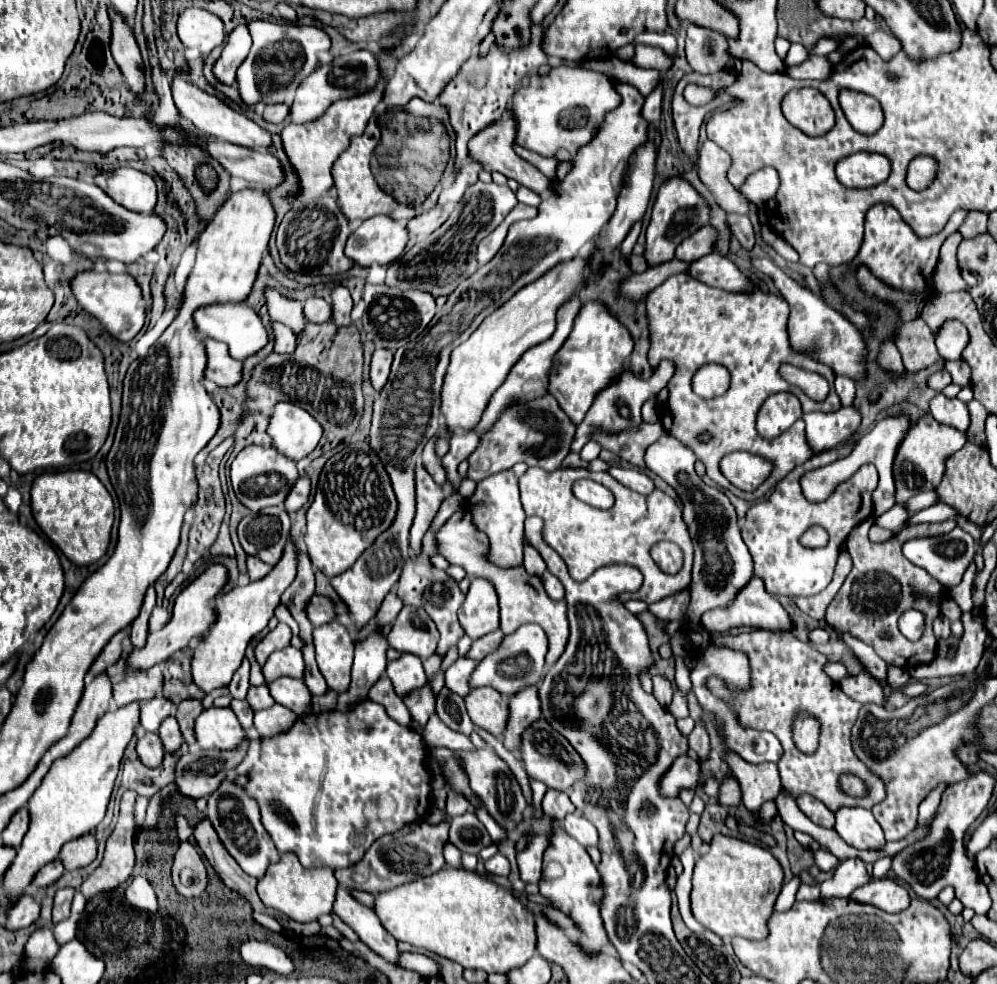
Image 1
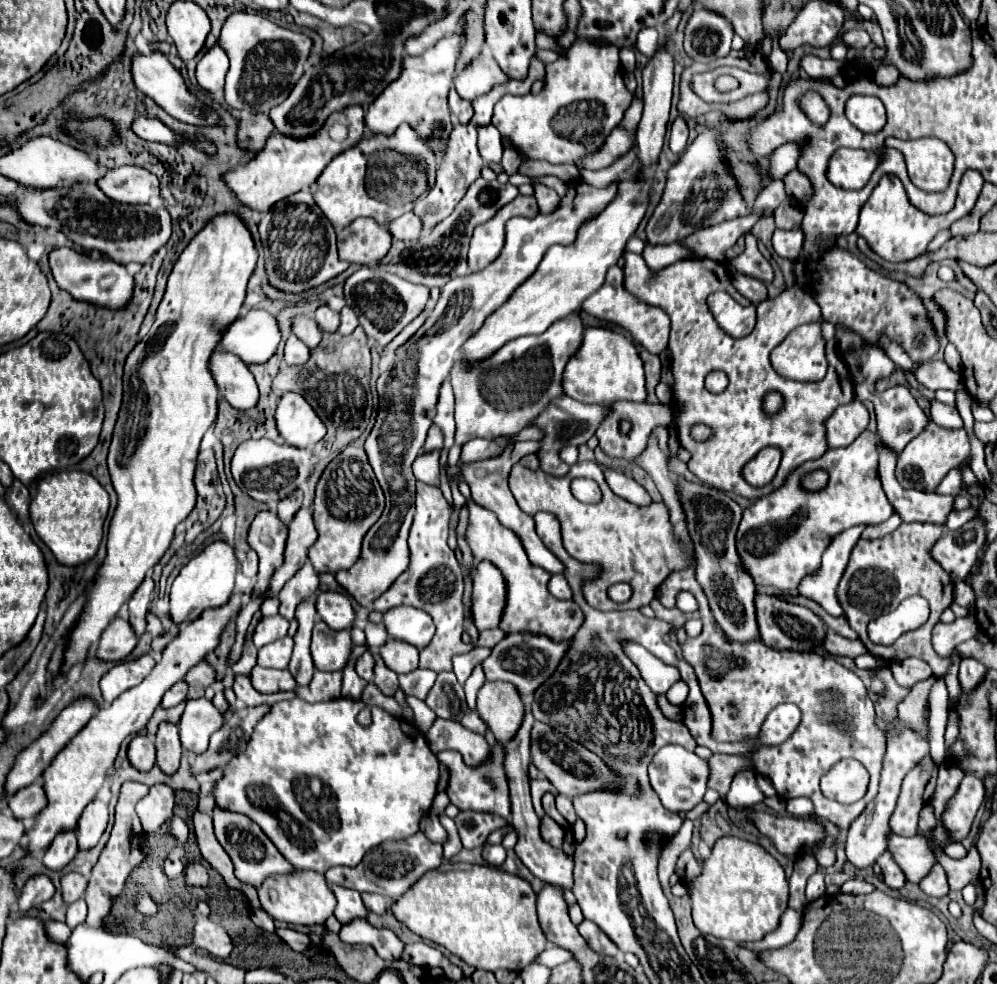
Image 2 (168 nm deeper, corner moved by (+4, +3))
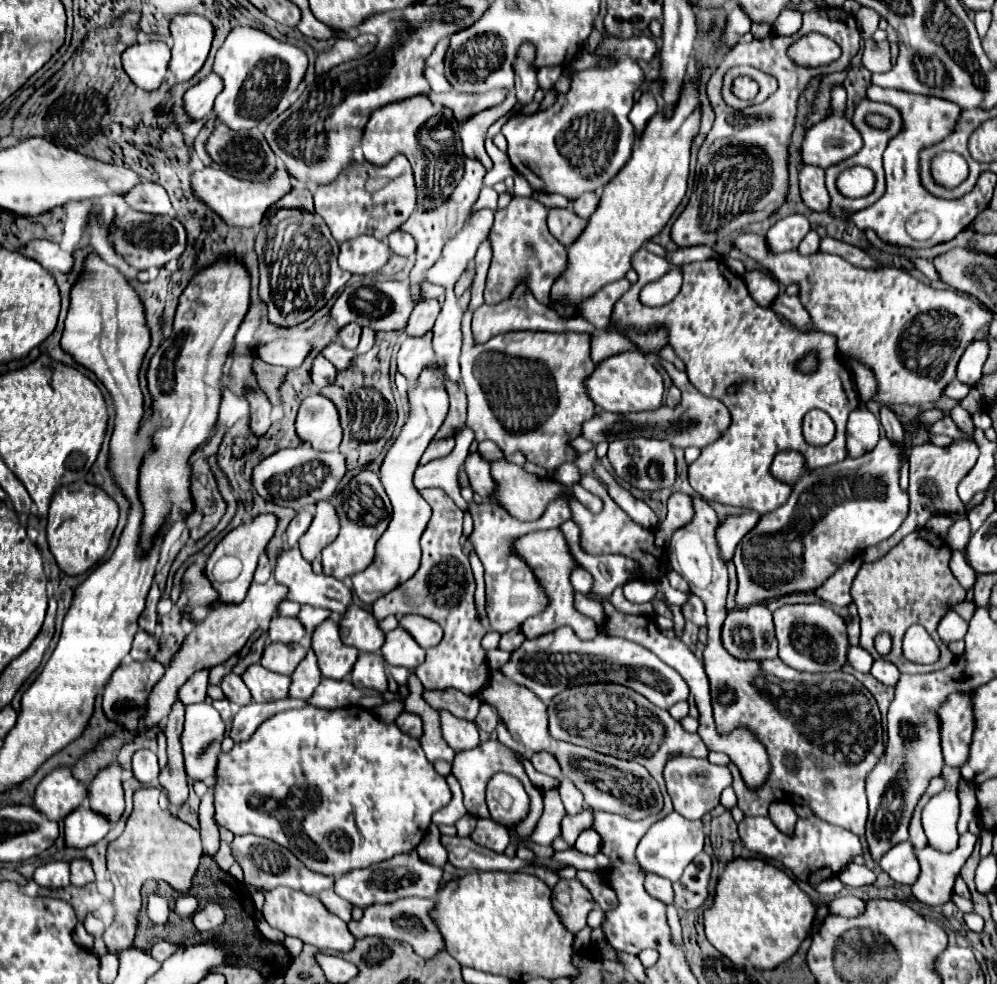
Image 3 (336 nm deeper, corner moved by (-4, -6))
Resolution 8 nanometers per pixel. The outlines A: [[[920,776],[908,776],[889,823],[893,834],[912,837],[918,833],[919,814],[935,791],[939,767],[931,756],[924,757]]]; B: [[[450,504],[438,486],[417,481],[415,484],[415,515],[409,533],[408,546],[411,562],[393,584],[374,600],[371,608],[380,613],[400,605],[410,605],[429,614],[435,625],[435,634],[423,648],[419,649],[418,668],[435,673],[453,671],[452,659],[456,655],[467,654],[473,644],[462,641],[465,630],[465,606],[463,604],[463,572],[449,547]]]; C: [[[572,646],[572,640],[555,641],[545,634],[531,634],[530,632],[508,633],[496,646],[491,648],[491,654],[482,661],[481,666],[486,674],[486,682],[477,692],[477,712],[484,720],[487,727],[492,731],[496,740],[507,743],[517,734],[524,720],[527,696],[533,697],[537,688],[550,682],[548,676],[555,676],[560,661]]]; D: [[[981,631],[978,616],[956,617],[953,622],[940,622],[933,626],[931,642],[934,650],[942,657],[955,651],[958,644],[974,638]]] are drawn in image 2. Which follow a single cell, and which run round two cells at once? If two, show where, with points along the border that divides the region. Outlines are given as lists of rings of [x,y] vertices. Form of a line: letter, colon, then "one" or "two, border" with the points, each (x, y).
A: one
B: one
C: two, border (487, 681), (509, 681), (525, 700)
D: one

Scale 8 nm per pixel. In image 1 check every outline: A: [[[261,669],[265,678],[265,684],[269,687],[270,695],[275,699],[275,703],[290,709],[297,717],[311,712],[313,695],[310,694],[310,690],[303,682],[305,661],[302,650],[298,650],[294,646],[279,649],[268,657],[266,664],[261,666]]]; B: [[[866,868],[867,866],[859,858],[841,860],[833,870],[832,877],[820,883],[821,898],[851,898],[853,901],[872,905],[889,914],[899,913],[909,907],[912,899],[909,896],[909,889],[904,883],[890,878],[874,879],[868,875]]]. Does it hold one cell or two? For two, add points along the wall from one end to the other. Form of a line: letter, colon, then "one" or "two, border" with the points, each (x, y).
A: two, border (302, 680), (282, 676), (267, 684)
B: two, border (873, 878), (858, 886), (849, 895), (850, 897)

